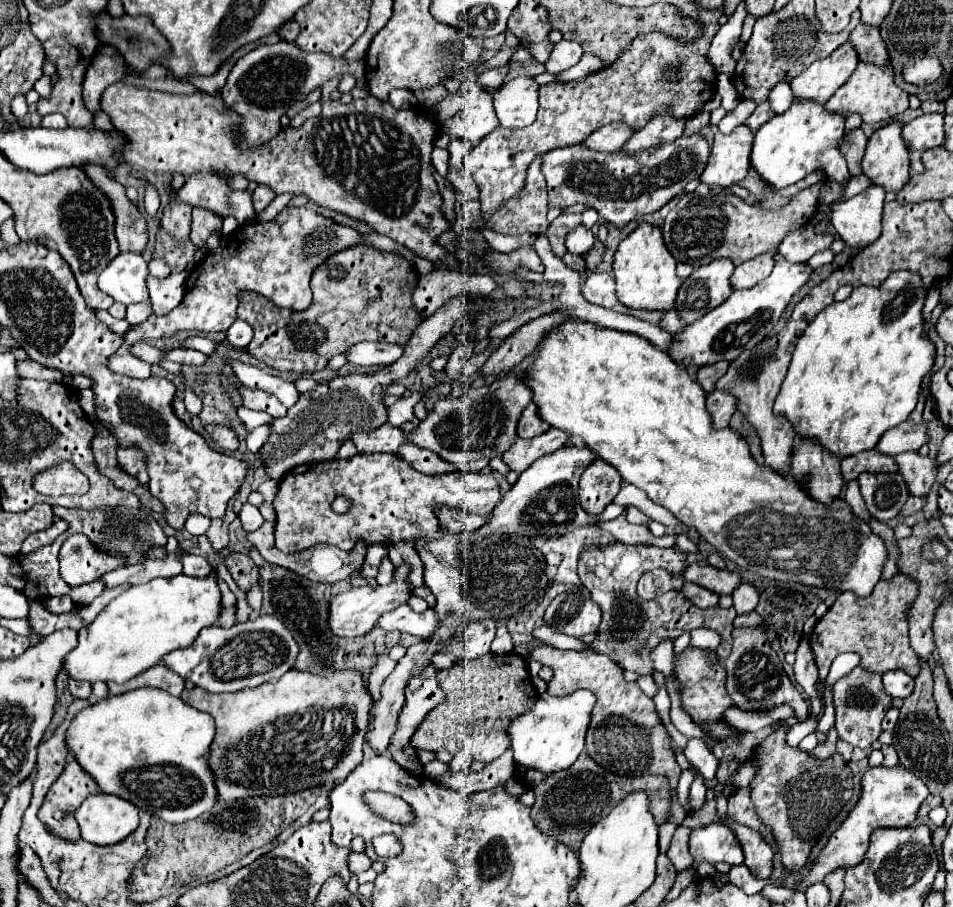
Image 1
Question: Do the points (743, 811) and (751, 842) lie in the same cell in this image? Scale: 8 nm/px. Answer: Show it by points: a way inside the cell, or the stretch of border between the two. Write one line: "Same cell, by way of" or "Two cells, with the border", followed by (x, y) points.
Two cells, with the border (728, 816), (735, 820), (736, 824), (746, 825), (748, 828), (759, 832), (760, 836), (768, 839)

